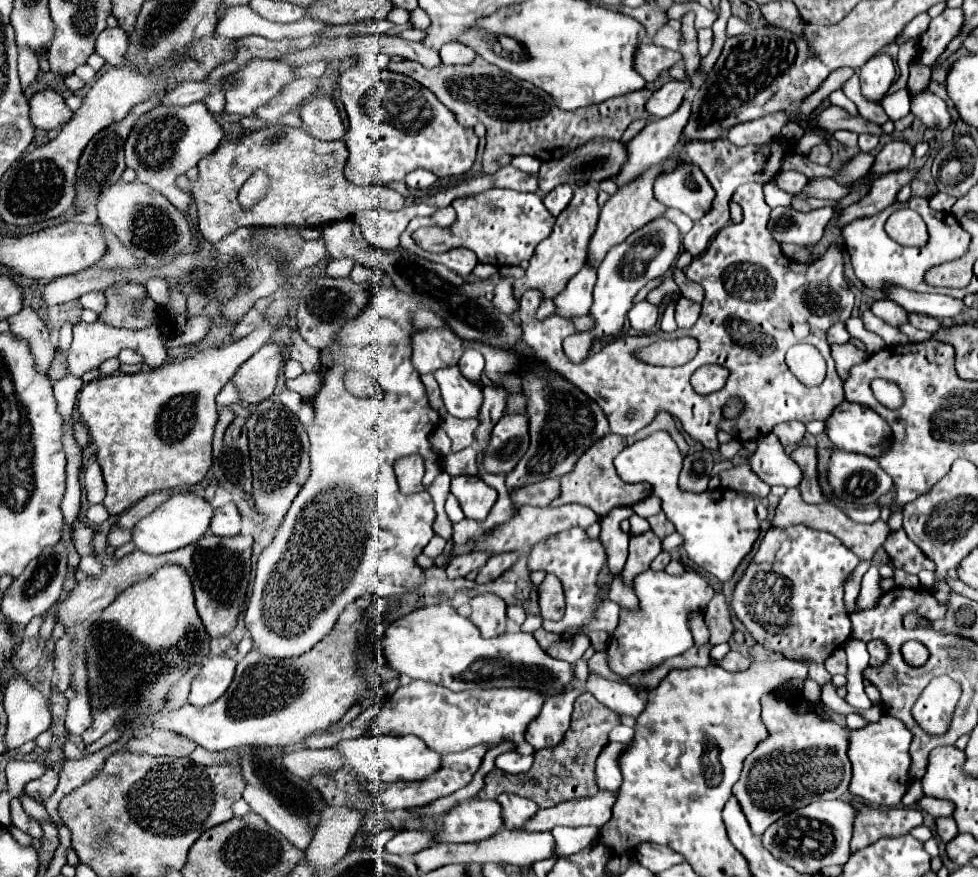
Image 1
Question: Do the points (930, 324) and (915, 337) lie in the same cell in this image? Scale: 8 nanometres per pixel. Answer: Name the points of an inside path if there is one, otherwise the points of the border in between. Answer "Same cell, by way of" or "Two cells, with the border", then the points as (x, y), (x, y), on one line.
Two cells, with the border (909, 324), (912, 324), (914, 327), (917, 327), (918, 329), (933, 334)

